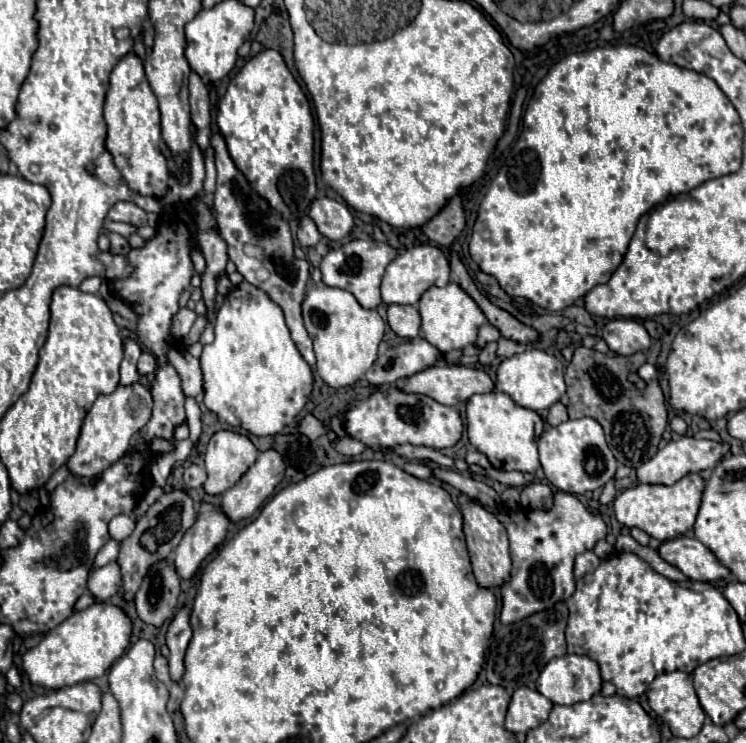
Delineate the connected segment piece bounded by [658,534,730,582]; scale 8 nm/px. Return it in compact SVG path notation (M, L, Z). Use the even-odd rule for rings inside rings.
M686 534L672 540L664 540L658 546L658 554L662 560L686 574L690 580L712 582L728 578L730 574L730 570L724 568L702 542Z

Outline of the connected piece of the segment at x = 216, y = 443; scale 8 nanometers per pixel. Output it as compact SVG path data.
M232 430L216 432L206 448L206 494L224 494L256 462L258 450L252 440Z

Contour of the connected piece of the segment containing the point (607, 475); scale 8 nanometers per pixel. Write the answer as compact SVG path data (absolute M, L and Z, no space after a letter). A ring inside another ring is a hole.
M592 418L568 420L554 428L548 428L538 438L540 464L544 468L544 476L558 490L568 494L584 494L588 490L602 488L616 474L616 460L604 440L602 426Z

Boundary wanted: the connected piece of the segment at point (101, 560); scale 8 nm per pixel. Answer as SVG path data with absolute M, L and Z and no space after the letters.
M108 540L106 546L98 552L98 556L96 556L96 560L94 560L94 568L106 566L108 562L116 560L116 558L118 558L118 552L120 552L120 542L118 542L118 540Z

